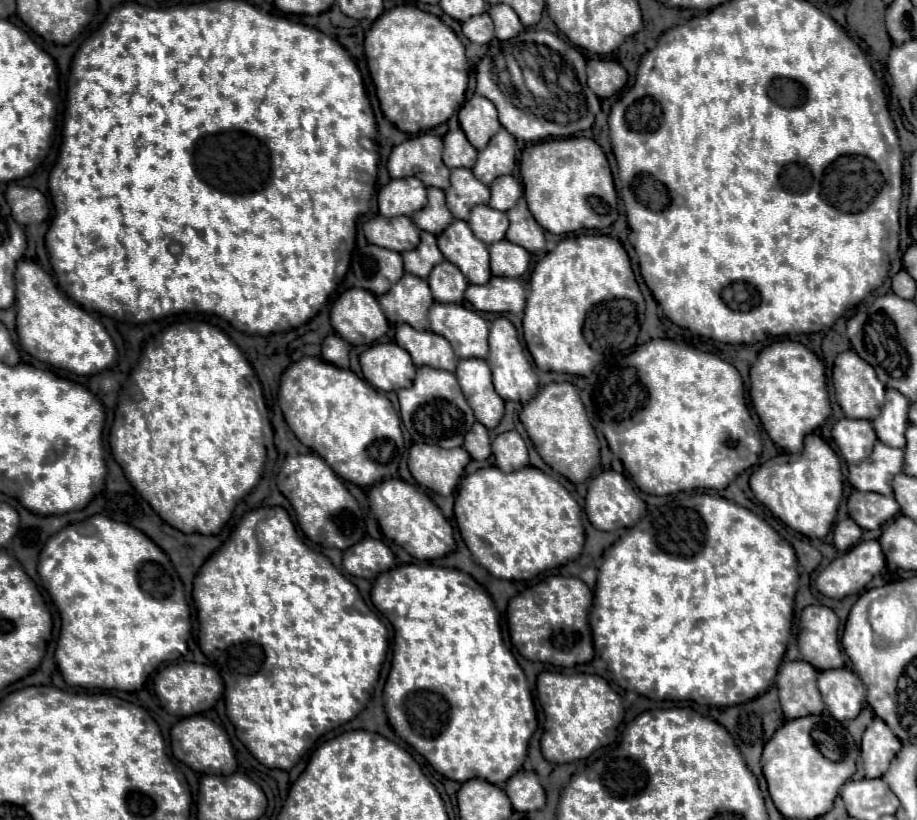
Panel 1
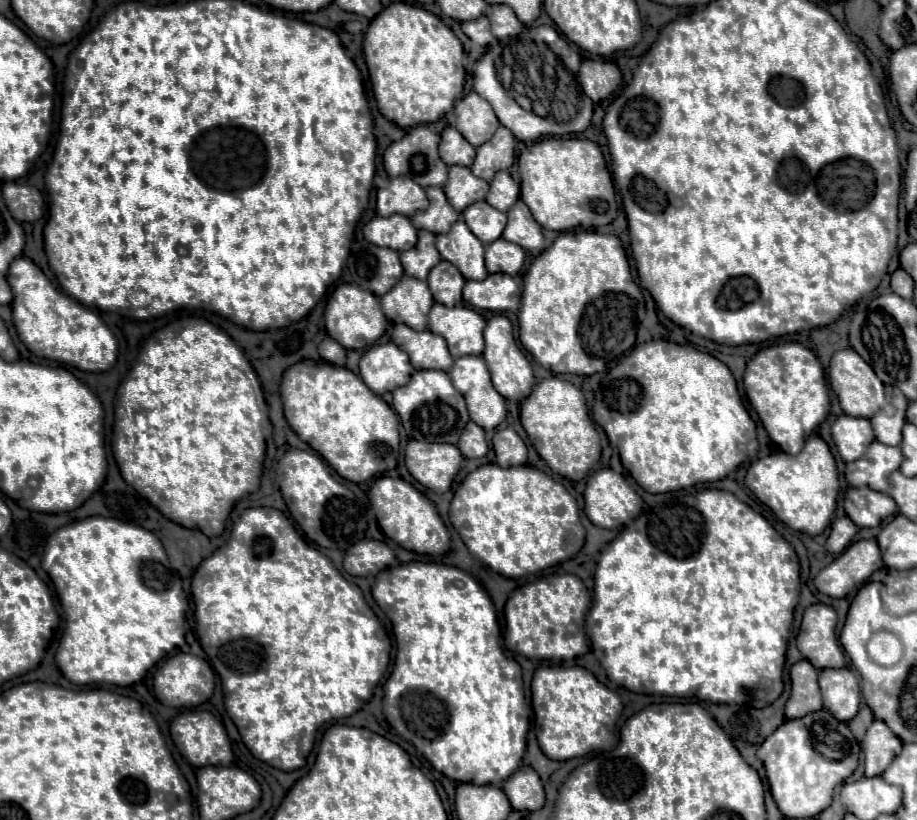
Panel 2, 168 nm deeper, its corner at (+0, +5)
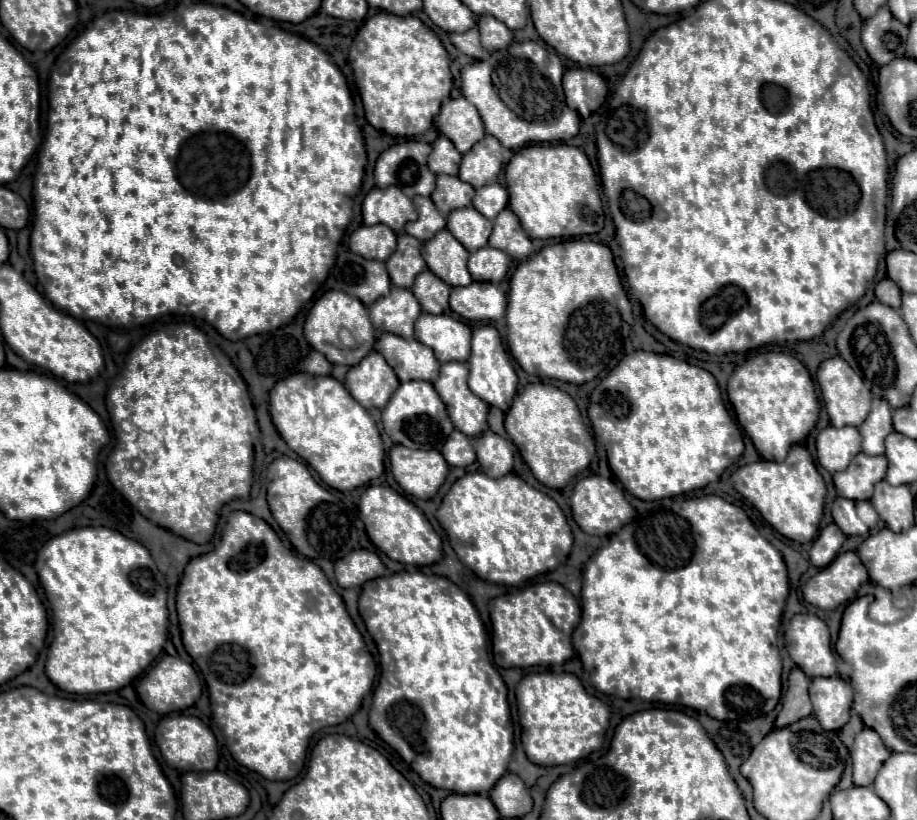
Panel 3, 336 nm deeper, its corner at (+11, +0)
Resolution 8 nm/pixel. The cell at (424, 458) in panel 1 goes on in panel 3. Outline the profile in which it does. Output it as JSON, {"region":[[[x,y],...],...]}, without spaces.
{"region":[[[401,444],[389,452],[395,482],[411,496],[429,500],[445,482],[449,466],[437,450],[411,450]]]}

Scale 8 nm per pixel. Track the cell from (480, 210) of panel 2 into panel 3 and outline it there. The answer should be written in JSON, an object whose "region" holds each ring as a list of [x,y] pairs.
{"region":[[[473,206],[453,210],[447,216],[447,230],[469,250],[475,252],[483,246],[487,246],[487,240],[493,230],[493,222],[483,218]]]}

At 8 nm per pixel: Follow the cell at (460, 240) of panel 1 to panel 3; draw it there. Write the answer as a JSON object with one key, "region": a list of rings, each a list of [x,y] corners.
{"region":[[[441,230],[435,238],[423,244],[423,258],[429,270],[443,278],[449,286],[469,286],[471,274],[467,270],[469,252],[459,240],[453,238],[449,230]]]}

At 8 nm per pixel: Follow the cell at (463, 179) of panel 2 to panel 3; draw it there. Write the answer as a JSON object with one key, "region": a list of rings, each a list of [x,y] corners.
{"region":[[[439,174],[437,176],[437,186],[435,186],[433,194],[431,194],[431,200],[435,202],[437,210],[447,216],[451,210],[469,206],[473,196],[475,196],[473,186],[467,186],[457,176]]]}

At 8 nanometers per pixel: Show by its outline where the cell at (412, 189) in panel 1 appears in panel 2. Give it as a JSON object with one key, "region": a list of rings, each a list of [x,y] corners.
{"region":[[[412,177],[390,179],[390,185],[378,191],[376,211],[382,217],[390,217],[392,213],[410,217],[422,209],[428,209],[428,199],[424,189]]]}

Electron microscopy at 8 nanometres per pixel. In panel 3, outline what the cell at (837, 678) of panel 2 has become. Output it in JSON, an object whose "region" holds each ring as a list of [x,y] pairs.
{"region":[[[815,678],[809,688],[813,714],[825,730],[839,730],[847,724],[853,704],[853,688],[841,680],[833,678]]]}

